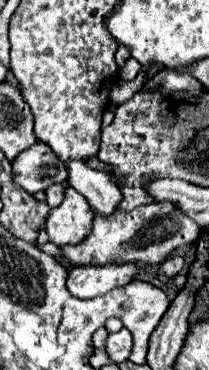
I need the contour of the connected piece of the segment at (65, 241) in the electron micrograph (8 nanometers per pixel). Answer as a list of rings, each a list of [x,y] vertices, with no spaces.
[[[74,188],[66,190],[64,202],[54,208],[46,222],[46,232],[50,242],[56,246],[74,246],[80,244],[92,230],[94,212]]]

